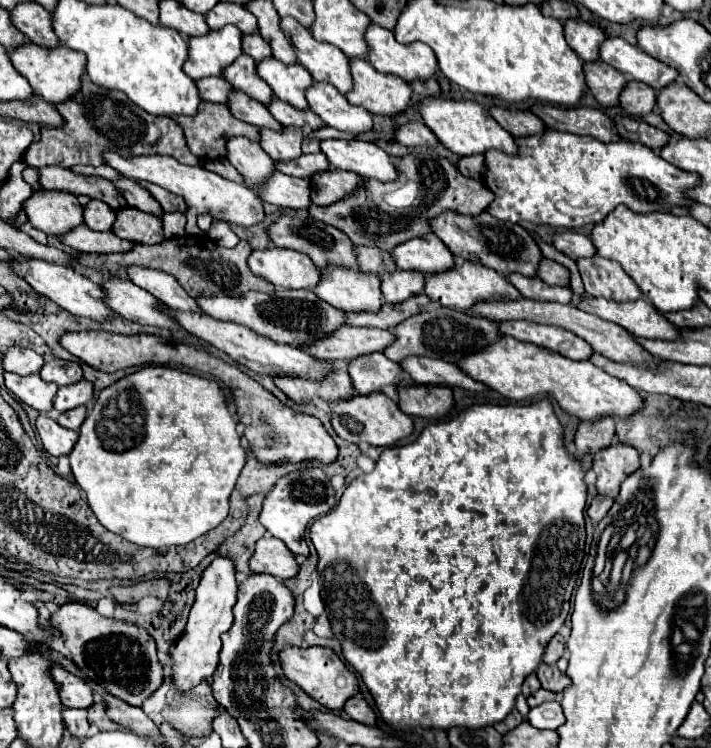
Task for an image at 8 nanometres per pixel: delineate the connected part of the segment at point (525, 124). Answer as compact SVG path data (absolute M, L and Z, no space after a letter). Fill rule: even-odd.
M491 106L491 116L513 136L529 136L545 130L545 124L527 110L511 110L503 106Z

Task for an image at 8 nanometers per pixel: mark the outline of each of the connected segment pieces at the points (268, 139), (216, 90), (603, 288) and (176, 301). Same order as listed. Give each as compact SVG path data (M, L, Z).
M283 126L281 130L259 128L259 144L271 160L293 160L301 156L303 130L299 126Z
M209 76L209 78L201 78L195 82L201 100L209 100L209 102L219 102L225 104L229 98L229 92L233 90L233 86L229 82L225 82L223 78L217 76Z
M595 254L593 258L579 258L577 268L589 296L601 296L617 302L631 302L641 298L641 290L633 286L631 278L615 260L607 260Z
M129 266L127 276L135 286L147 290L157 300L171 304L171 308L181 308L181 310L197 308L197 302L177 284L177 280L173 280L173 276L167 276L161 270Z

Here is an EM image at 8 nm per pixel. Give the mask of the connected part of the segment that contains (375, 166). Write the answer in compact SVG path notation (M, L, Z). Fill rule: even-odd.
M321 140L319 146L333 168L349 170L363 178L377 178L381 182L397 178L393 158L373 142Z

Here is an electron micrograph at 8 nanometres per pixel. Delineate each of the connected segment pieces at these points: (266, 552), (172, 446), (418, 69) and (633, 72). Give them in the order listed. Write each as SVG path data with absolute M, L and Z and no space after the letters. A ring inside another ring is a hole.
M265 536L257 542L255 554L249 560L249 566L257 574L271 574L281 580L293 578L299 572L293 552L273 536Z
M145 366L129 376L119 378L117 382L113 382L111 386L103 388L95 400L93 410L87 414L85 422L81 424L79 430L79 440L73 446L71 454L69 454L69 462L71 462L71 472L75 476L75 482L87 492L87 500L89 500L89 508L93 510L93 514L97 516L97 520L111 532L123 536L125 540L137 544L137 546L151 546L151 548L163 548L163 546L183 546L193 542L195 538L199 538L203 532L209 532L211 528L219 526L227 514L229 514L229 496L235 488L235 482L239 478L241 468L247 462L247 454L245 448L241 446L241 436L237 432L237 422L231 416L231 412L227 410L227 398L221 390L221 386L211 380L211 378L203 378L203 376L195 376L177 368L167 368L167 366Z
M377 24L367 26L365 42L369 44L367 60L377 72L401 76L405 82L427 80L437 72L437 60L427 44L399 44L393 32Z
M605 38L599 46L599 58L631 80L645 82L655 90L665 88L677 78L677 70L645 54L641 48L627 44L623 38Z

